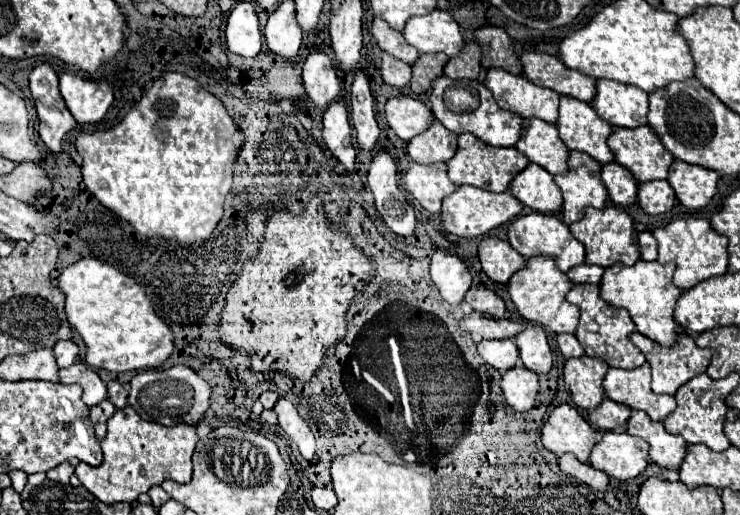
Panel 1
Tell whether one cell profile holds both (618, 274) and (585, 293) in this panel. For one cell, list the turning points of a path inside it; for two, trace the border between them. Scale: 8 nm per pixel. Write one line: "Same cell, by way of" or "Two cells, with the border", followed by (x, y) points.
Two cells, with the border (599, 285), (601, 297), (610, 306), (623, 308), (628, 311), (630, 318), (634, 321), (635, 331)

